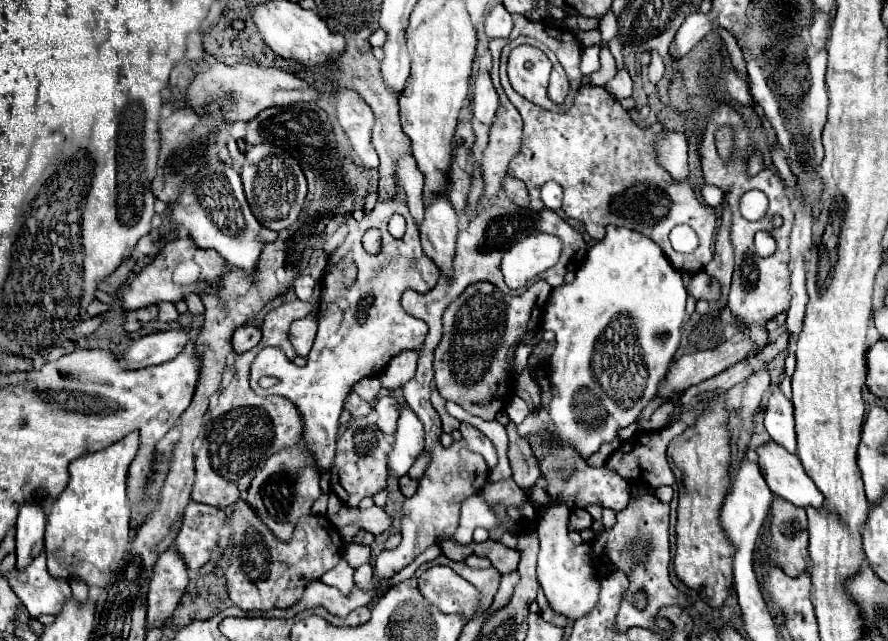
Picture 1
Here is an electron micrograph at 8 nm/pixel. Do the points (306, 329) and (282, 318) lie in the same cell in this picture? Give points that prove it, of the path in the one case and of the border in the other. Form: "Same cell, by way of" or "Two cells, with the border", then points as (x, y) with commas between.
Two cells, with the border (298, 356), (296, 349), (292, 346), (292, 343), (290, 342), (289, 331), (292, 322), (295, 322), (300, 318), (305, 318), (307, 315), (311, 314)

